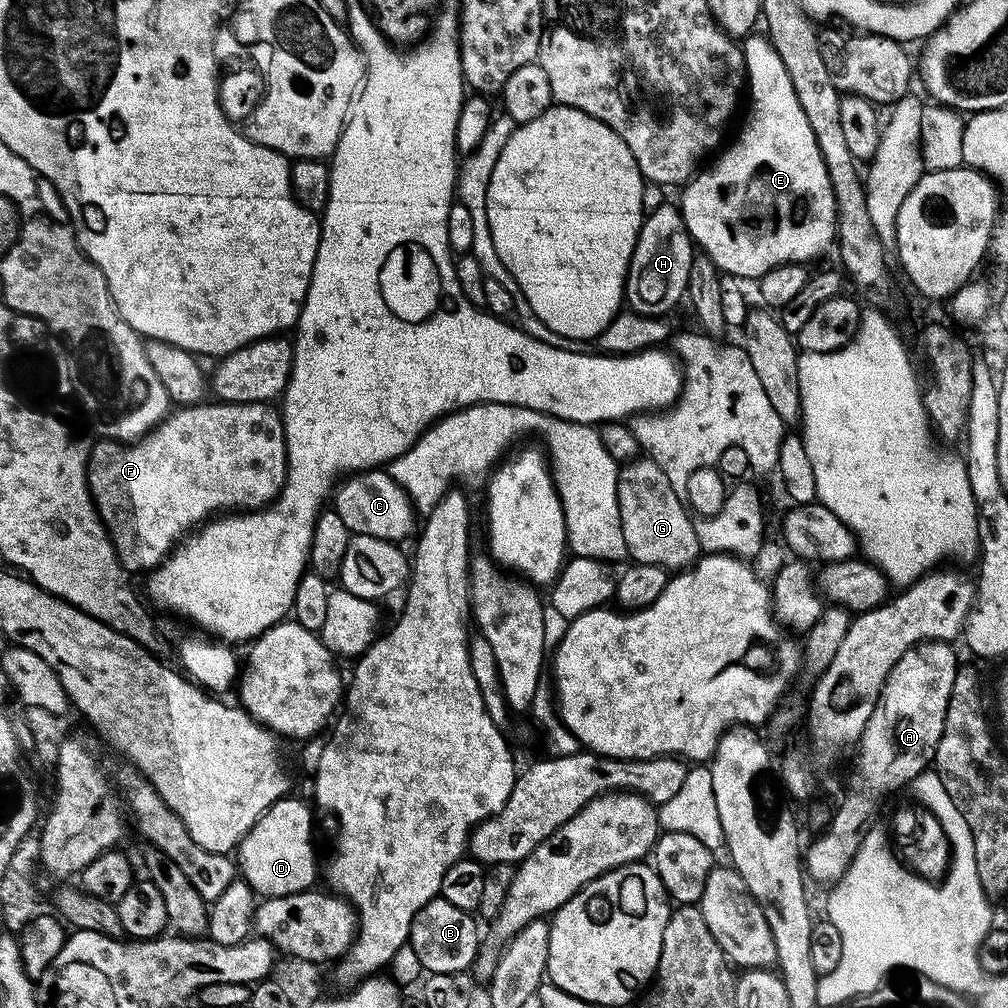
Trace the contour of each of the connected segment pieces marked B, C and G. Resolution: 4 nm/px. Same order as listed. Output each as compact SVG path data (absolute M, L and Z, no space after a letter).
M436 897L415 915L411 924L409 944L429 975L451 976L467 971L476 960L480 937L476 919L471 913L458 909L445 899Z
M386 470L357 472L341 479L334 492L335 500L334 511L338 518L342 518L352 536L401 542L400 540L406 539L408 535L411 537L417 531L418 513L412 507L412 500Z
M637 458L620 468L618 510L622 518L622 538L626 538L628 555L635 563L683 570L700 559L702 553L693 517L653 460Z

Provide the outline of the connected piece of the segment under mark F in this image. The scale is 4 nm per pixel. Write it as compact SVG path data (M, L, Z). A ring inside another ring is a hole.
M268 402L189 404L169 411L140 440L121 442L100 438L95 441L96 445L91 445L88 490L116 547L120 565L127 572L144 574L157 568L185 536L217 514L267 508L280 495L288 473L288 451L281 413L271 407Z

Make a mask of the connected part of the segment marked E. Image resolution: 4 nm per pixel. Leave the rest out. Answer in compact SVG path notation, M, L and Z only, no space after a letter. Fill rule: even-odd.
M749 35L742 44L746 96L752 99L748 121L736 144L728 149L725 147L719 153L720 160L714 161L712 168L697 171L683 185L681 192L684 193L678 199L693 245L708 256L721 273L737 278L759 278L781 264L807 265L808 260L833 247L836 235L834 192L826 174L826 164L822 162L818 144L814 142L814 132L806 122L806 114L802 114L802 106L798 106L798 96L794 94L794 86L790 86L790 74L786 74L786 66L782 66L778 50L774 50L767 35L756 35Z

